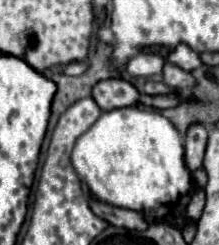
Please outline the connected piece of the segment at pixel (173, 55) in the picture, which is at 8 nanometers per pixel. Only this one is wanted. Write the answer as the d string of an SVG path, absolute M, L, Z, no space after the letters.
M183 43L177 45L177 47L167 55L167 61L173 63L173 65L177 65L177 67L181 67L181 69L185 69L185 71L193 71L193 69L201 67L199 55L197 55L193 49L189 49L187 45L183 45Z

